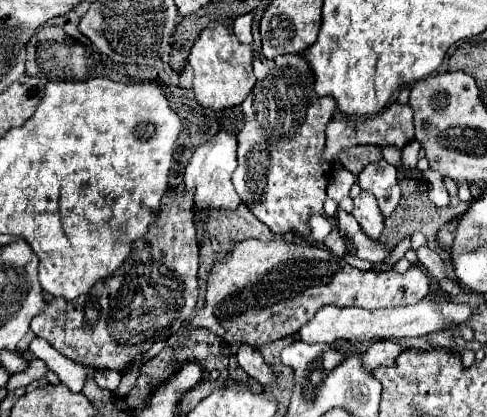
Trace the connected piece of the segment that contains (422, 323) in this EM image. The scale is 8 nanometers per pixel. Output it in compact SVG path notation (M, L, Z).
M423 298L413 306L397 306L397 308L381 308L381 310L365 310L359 306L321 306L319 312L311 322L307 322L299 332L297 338L303 342L325 342L331 344L333 340L351 340L351 342L371 342L371 340L397 340L397 338L411 338L423 336L437 330L443 330L451 324L461 324L471 318L471 308L467 304L455 304L447 300L433 300Z

